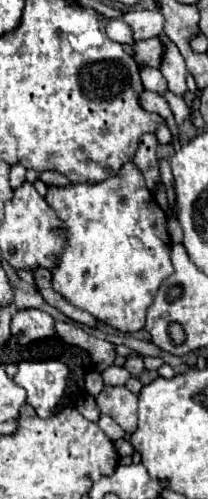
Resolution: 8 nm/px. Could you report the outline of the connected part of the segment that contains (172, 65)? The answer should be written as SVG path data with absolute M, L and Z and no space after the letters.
M164 38L164 42L168 42L168 54L164 54L164 62L160 66L160 72L168 80L170 92L182 98L186 94L186 76L188 76L186 62L184 62L180 50L176 50L174 42L170 42L168 38Z

